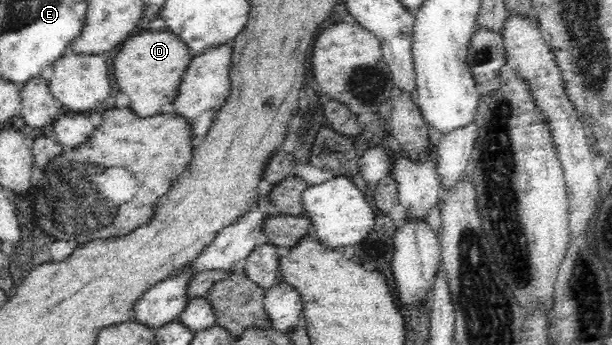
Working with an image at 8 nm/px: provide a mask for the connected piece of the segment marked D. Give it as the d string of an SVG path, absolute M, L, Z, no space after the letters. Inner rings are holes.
M150 31L134 32L122 42L122 48L116 58L114 58L114 76L116 84L122 93L128 96L128 107L142 118L154 116L161 112L162 106L170 104L178 94L178 86L182 82L182 74L188 68L192 60L192 55L188 50L188 45L184 44L178 37L175 37L170 31Z

